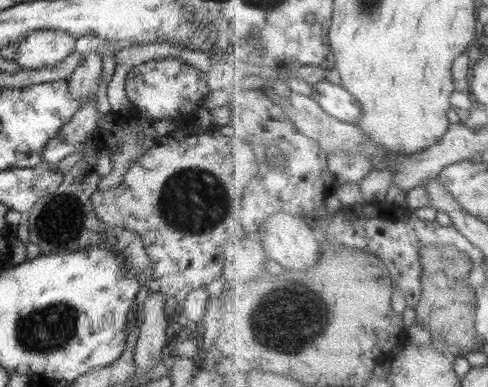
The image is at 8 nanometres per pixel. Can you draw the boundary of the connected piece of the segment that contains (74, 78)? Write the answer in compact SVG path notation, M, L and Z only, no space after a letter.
M91 52L83 57L83 63L67 78L69 93L73 98L87 98L97 92L102 76L102 54Z

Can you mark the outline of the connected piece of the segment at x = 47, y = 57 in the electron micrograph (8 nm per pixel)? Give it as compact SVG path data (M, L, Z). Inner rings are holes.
M61 30L32 32L18 42L14 60L22 69L34 70L62 62L75 51L77 38Z

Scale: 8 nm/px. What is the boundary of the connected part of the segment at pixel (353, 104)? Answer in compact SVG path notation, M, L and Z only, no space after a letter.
M322 80L314 85L314 97L332 116L351 123L362 120L365 113L364 105L347 87L329 80Z

